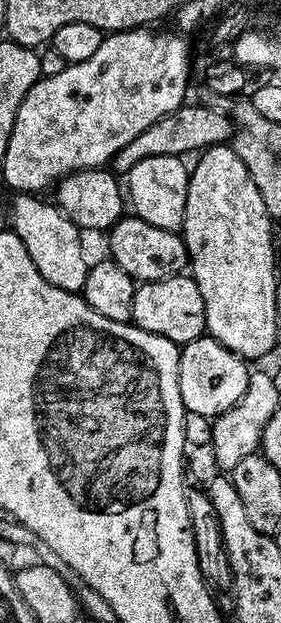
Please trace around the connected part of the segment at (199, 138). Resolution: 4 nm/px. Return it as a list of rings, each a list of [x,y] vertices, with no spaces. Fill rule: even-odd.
[[[204,102],[185,103],[177,112],[166,114],[166,118],[158,118],[150,130],[138,134],[130,146],[122,146],[118,154],[112,159],[110,168],[113,173],[126,174],[142,158],[158,158],[159,156],[187,157],[187,152],[199,154],[206,148],[218,144],[228,144],[233,138],[234,123],[231,115],[220,112],[216,108],[208,107]]]

